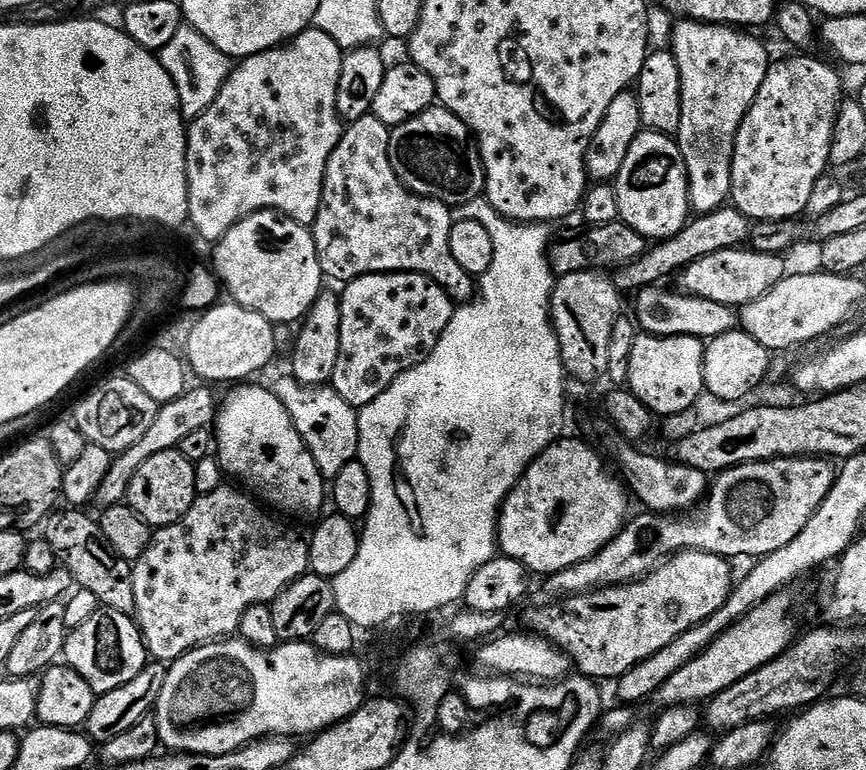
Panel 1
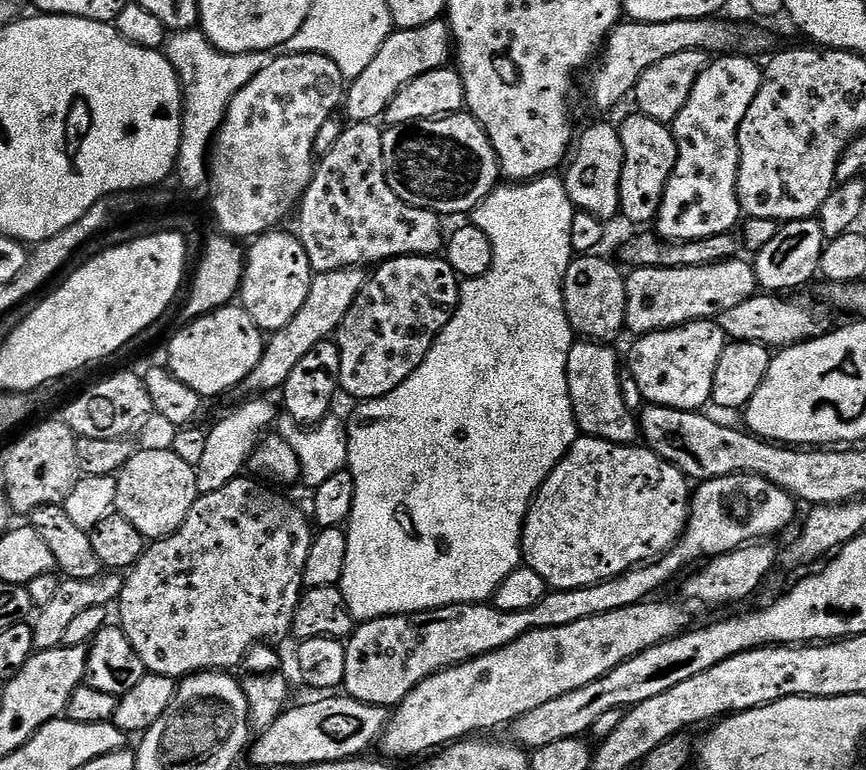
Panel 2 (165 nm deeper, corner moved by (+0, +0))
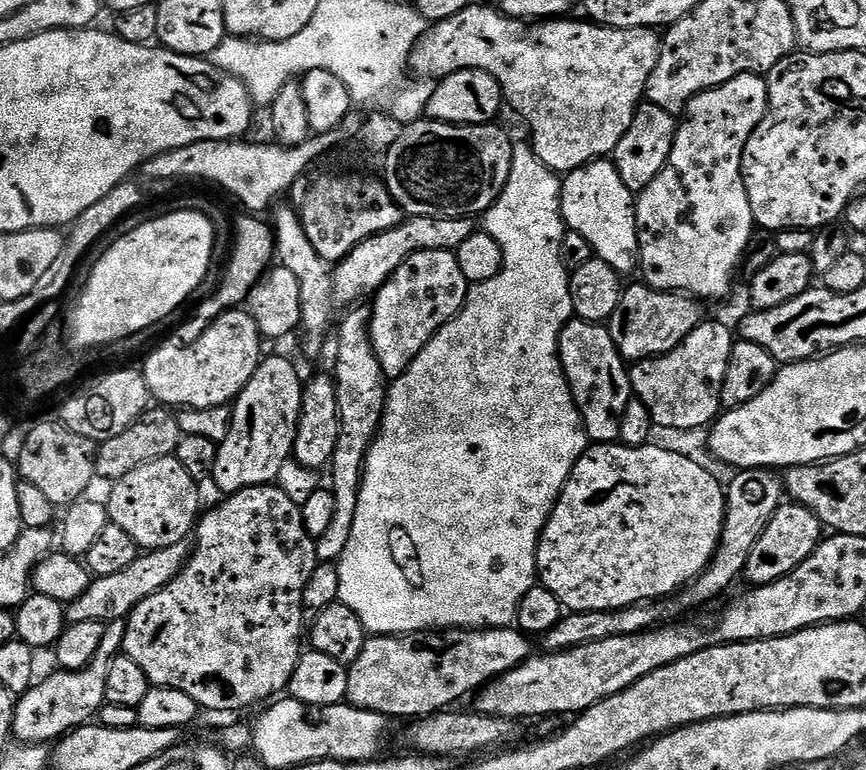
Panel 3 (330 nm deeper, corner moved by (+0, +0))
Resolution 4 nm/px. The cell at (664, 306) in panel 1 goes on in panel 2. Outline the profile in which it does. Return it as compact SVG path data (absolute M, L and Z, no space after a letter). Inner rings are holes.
M757 294L755 296L751 296L746 302L742 302L738 306L734 306L731 310L726 310L718 317L718 323L720 325L720 329L724 331L725 337L729 341L732 342L754 342L755 344L763 344L765 348L769 350L783 350L794 344L803 344L805 340L813 340L815 336L823 336L825 332L833 331L834 323L832 324L832 316L833 313L830 311L829 305L827 303L821 302L821 304L803 304L800 300L784 300L788 298L781 298L776 294Z

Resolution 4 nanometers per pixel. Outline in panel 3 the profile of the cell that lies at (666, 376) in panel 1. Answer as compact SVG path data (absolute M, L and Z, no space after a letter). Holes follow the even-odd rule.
M702 322L674 350L649 360L637 360L631 365L632 390L635 399L650 410L650 418L657 429L677 428L688 432L691 428L707 429L721 415L722 382L730 362L734 332L724 324Z

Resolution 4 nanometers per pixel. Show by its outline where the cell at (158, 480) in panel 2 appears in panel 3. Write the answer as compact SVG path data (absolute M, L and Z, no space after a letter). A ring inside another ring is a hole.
M175 456L146 462L146 466L138 466L138 470L130 470L126 478L115 481L111 488L108 504L106 500L107 519L122 526L122 530L126 530L126 534L130 534L130 538L134 538L141 549L183 544L193 535L202 512L201 485L190 478L190 474L186 474L182 462L178 462Z

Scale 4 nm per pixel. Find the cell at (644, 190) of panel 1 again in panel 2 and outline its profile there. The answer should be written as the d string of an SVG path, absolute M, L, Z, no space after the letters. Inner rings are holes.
M639 114L626 117L619 129L624 143L620 211L623 219L633 220L636 224L651 225L660 212L666 186L676 165L676 139L672 137L669 125Z

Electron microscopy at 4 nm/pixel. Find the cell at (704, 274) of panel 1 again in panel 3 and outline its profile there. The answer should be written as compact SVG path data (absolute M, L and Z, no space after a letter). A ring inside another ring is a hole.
M637 282L621 291L618 310L614 310L606 327L625 362L649 360L651 356L661 356L674 350L674 346L682 343L702 323L705 316L700 307L699 299L683 292L663 292Z

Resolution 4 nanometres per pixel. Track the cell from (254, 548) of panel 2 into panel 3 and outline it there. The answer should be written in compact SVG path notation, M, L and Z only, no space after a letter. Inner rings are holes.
M275 483L263 484L260 488L238 490L225 495L223 499L224 501L217 508L212 508L209 512L207 509L199 517L194 529L196 548L194 544L182 571L162 590L158 590L158 594L150 594L150 598L146 598L146 602L138 602L138 606L134 606L134 610L126 618L126 634L122 652L134 662L138 662L138 666L142 666L142 674L146 674L149 685L182 690L182 694L190 694L190 698L194 698L194 702L201 709L209 708L212 712L240 712L243 708L254 707L255 704L261 703L260 705L263 705L265 702L279 697L287 689L302 655L300 635L303 632L305 635L306 632L304 619L306 582L310 582L310 574L314 574L318 561L316 541L306 530L301 505L290 502L290 497Z

